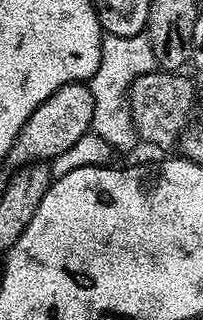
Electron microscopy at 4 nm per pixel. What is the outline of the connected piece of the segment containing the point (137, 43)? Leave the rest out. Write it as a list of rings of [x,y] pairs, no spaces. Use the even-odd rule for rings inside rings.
[[[145,34],[138,36],[104,35],[101,62],[89,81],[93,94],[91,132],[103,138],[116,153],[127,152],[134,144],[137,144],[135,127],[131,121],[131,107],[127,101],[131,83],[145,74],[156,71],[156,68],[153,46]]]

